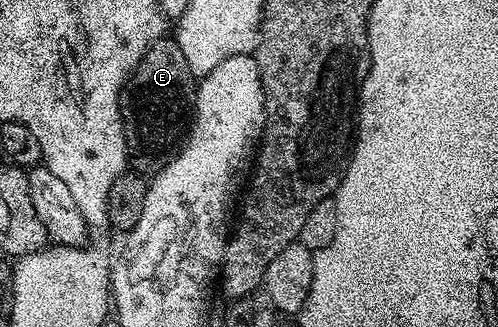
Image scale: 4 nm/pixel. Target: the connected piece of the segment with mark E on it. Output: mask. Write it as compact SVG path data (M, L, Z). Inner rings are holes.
M162 37L149 46L147 53L137 63L127 84L128 90L133 90L137 98L137 116L126 118L125 150L127 163L136 174L142 177L152 177L164 169L177 156L183 146L183 140L191 126L191 112L195 107L195 76L187 69L187 60L183 58L183 49L179 49L176 38Z

